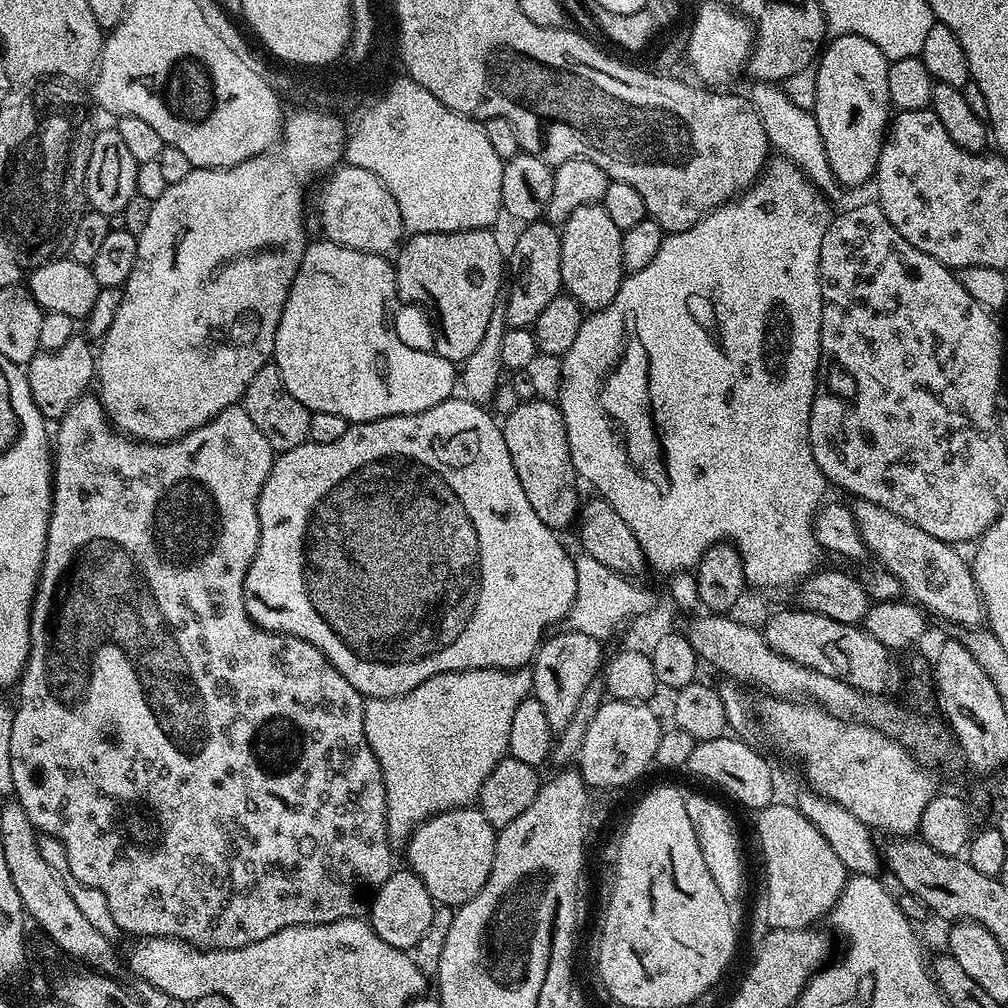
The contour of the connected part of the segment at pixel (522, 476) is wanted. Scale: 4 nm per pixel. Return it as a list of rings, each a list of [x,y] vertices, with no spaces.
[[[521,399],[520,405],[503,417],[502,427],[506,450],[510,450],[510,462],[514,462],[518,482],[522,482],[522,490],[526,490],[530,506],[534,506],[534,512],[542,522],[546,522],[546,526],[561,530],[577,523],[582,495],[576,489],[578,477],[570,458],[568,431],[559,403],[552,401],[551,404],[540,399]]]

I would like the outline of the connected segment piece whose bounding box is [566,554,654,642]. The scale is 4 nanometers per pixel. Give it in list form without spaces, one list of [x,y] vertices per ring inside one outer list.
[[[580,554],[575,557],[576,562],[576,597],[572,608],[566,617],[566,624],[573,632],[590,634],[596,640],[607,641],[607,636],[616,632],[619,624],[627,625],[633,617],[640,616],[653,607],[652,596],[631,579],[620,573],[602,566],[602,562],[594,562],[594,558]]]

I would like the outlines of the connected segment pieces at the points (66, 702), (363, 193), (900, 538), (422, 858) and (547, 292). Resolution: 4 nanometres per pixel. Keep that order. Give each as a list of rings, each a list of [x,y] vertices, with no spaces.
[[[81,394],[81,395],[79,395],[79,396],[77,396],[77,397],[76,397],[76,400],[75,400],[75,401],[74,401],[74,402],[73,402],[73,403],[72,403],[72,405],[71,405],[71,406],[69,406],[69,408],[68,408],[68,409],[67,409],[67,410],[66,410],[66,414],[65,414],[65,415],[64,415],[64,416],[62,416],[62,417],[60,417],[60,419],[59,419],[59,421],[58,421],[58,423],[57,423],[57,424],[56,424],[56,425],[55,425],[55,428],[54,428],[54,489],[53,489],[53,491],[52,491],[52,517],[51,517],[51,518],[50,518],[50,522],[49,522],[49,523],[48,523],[48,545],[47,545],[47,546],[46,546],[46,550],[45,550],[45,551],[44,551],[44,568],[43,568],[43,570],[42,570],[42,571],[40,571],[40,583],[39,583],[39,584],[37,584],[37,586],[36,586],[36,598],[35,598],[35,600],[33,600],[33,601],[32,601],[32,625],[31,625],[31,626],[30,626],[30,654],[29,654],[29,655],[28,655],[28,665],[27,665],[27,666],[25,666],[25,668],[24,668],[24,674],[23,674],[23,676],[21,676],[21,677],[20,677],[20,679],[19,679],[19,681],[18,681],[18,689],[19,689],[19,688],[20,688],[20,705],[18,705],[18,704],[16,704],[16,705],[15,705],[15,708],[14,708],[14,714],[13,714],[13,730],[12,730],[12,731],[11,731],[11,733],[10,733],[10,765],[11,765],[11,769],[12,769],[12,770],[13,770],[13,782],[12,782],[12,792],[13,792],[13,793],[14,793],[14,800],[15,800],[15,803],[17,803],[17,804],[20,804],[20,805],[21,805],[21,806],[22,806],[22,810],[26,810],[26,814],[27,814],[27,815],[28,815],[28,817],[29,817],[29,818],[30,818],[30,822],[31,822],[31,823],[32,823],[32,824],[33,824],[33,826],[35,826],[35,828],[37,828],[37,829],[38,829],[38,830],[39,830],[39,831],[40,831],[40,832],[41,832],[41,833],[43,833],[43,835],[45,835],[45,836],[53,836],[53,837],[54,837],[54,838],[58,838],[58,842],[62,842],[62,843],[63,843],[63,844],[64,844],[64,849],[65,849],[65,850],[66,850],[66,858],[67,858],[67,859],[68,859],[68,865],[69,865],[69,866],[70,866],[70,870],[71,870],[71,871],[72,871],[72,873],[73,873],[73,874],[74,874],[74,878],[78,878],[78,882],[82,882],[82,883],[83,883],[83,884],[85,884],[85,885],[86,885],[86,886],[94,886],[94,890],[102,890],[102,894],[106,894],[106,903],[107,903],[107,904],[109,904],[109,906],[110,906],[110,914],[114,914],[114,922],[115,922],[115,923],[116,923],[116,925],[118,925],[118,926],[119,926],[119,927],[120,927],[120,930],[121,930],[121,933],[124,933],[124,934],[127,934],[127,932],[129,932],[129,934],[130,934],[130,935],[132,935],[132,938],[147,938],[147,937],[150,937],[150,936],[166,936],[166,937],[168,937],[168,938],[169,938],[169,939],[171,939],[171,940],[183,940],[183,941],[184,941],[184,943],[185,943],[185,945],[188,945],[188,946],[191,946],[191,947],[192,947],[192,948],[193,948],[193,949],[196,949],[196,950],[211,950],[211,949],[214,949],[214,948],[241,948],[241,947],[242,947],[242,946],[250,946],[250,942],[262,942],[262,938],[270,938],[270,934],[274,934],[274,933],[275,933],[275,932],[277,932],[277,931],[278,931],[278,930],[282,930],[282,929],[283,929],[283,928],[289,928],[289,927],[290,927],[290,926],[294,926],[294,925],[295,925],[295,924],[329,924],[329,923],[330,923],[330,922],[334,922],[334,921],[335,921],[335,920],[347,920],[347,919],[349,919],[349,918],[356,918],[356,917],[359,917],[359,916],[360,916],[360,915],[361,915],[361,913],[363,913],[363,912],[360,912],[360,911],[362,911],[362,910],[363,910],[363,908],[364,908],[364,911],[365,911],[365,908],[366,908],[366,901],[367,901],[367,900],[368,900],[368,899],[369,899],[369,896],[370,896],[370,894],[372,894],[372,893],[375,893],[375,891],[376,891],[376,889],[378,889],[378,888],[380,888],[380,887],[381,887],[381,886],[382,886],[382,882],[386,882],[386,878],[390,878],[390,874],[391,874],[391,873],[392,873],[392,871],[394,871],[394,864],[392,864],[392,848],[393,848],[393,845],[392,845],[392,844],[391,844],[391,843],[390,843],[390,841],[389,841],[389,838],[388,838],[388,807],[387,807],[387,806],[386,806],[386,786],[385,786],[385,785],[384,785],[384,779],[383,779],[383,778],[382,778],[382,770],[381,770],[381,769],[380,769],[380,763],[379,763],[379,762],[378,762],[378,758],[377,758],[377,757],[376,757],[376,755],[375,755],[375,754],[374,754],[374,750],[370,750],[370,746],[369,746],[369,745],[368,745],[368,739],[367,739],[367,738],[366,738],[366,730],[365,730],[365,729],[364,729],[364,706],[365,706],[365,703],[366,703],[366,700],[365,700],[365,697],[363,697],[363,696],[361,696],[361,694],[360,694],[360,692],[359,692],[359,691],[358,691],[358,690],[354,690],[354,686],[350,686],[350,682],[346,682],[346,678],[342,678],[342,674],[338,674],[338,670],[337,670],[337,669],[336,669],[336,668],[335,668],[335,667],[334,667],[334,665],[332,665],[332,664],[331,664],[331,663],[330,663],[330,662],[329,662],[329,660],[328,660],[328,659],[327,659],[327,658],[326,658],[326,654],[322,654],[322,650],[318,650],[318,649],[317,649],[317,648],[315,648],[315,647],[314,647],[314,646],[313,646],[313,644],[311,644],[311,643],[310,643],[310,642],[306,642],[306,641],[305,641],[305,640],[303,640],[303,639],[302,639],[302,638],[298,638],[298,637],[297,637],[297,636],[287,636],[287,634],[285,634],[285,632],[268,632],[268,631],[267,631],[267,630],[266,630],[266,629],[265,629],[265,628],[259,628],[259,627],[258,627],[258,625],[256,625],[256,624],[255,624],[255,623],[254,623],[254,621],[252,621],[252,619],[250,619],[250,618],[249,618],[249,617],[248,617],[248,615],[247,615],[247,614],[246,614],[246,606],[245,606],[245,605],[244,605],[244,579],[245,579],[245,578],[246,578],[246,574],[247,574],[247,573],[248,573],[248,567],[249,567],[249,566],[250,566],[250,562],[251,562],[251,561],[252,561],[252,560],[253,560],[253,559],[254,559],[254,558],[255,558],[255,557],[256,557],[256,551],[257,551],[257,550],[258,550],[258,542],[259,542],[259,541],[260,541],[260,523],[259,523],[259,522],[258,522],[258,498],[259,498],[259,497],[260,497],[260,491],[261,491],[261,490],[262,490],[262,486],[263,486],[263,485],[264,485],[264,483],[265,483],[265,482],[266,482],[266,478],[267,478],[267,477],[268,477],[268,475],[269,475],[269,474],[270,474],[270,470],[271,470],[271,469],[272,469],[272,462],[273,462],[273,459],[274,459],[274,453],[273,453],[273,451],[272,451],[272,447],[271,447],[271,446],[270,446],[270,442],[266,442],[266,434],[262,434],[262,430],[258,430],[258,426],[254,426],[254,421],[252,421],[252,420],[251,420],[251,418],[250,418],[250,414],[246,414],[246,410],[245,410],[245,409],[244,409],[244,408],[243,408],[243,407],[242,407],[242,406],[233,406],[233,407],[230,407],[230,408],[227,408],[227,409],[226,409],[226,410],[222,410],[222,411],[221,411],[221,412],[219,412],[219,413],[218,413],[218,415],[217,415],[217,416],[211,416],[211,417],[210,417],[210,418],[209,418],[209,419],[208,419],[208,420],[207,420],[207,422],[206,422],[206,423],[204,423],[204,424],[203,424],[203,425],[202,425],[202,426],[198,426],[198,427],[197,427],[197,428],[195,428],[195,429],[194,429],[194,430],[190,430],[190,431],[189,431],[189,432],[188,432],[188,433],[186,433],[186,435],[184,435],[184,436],[179,436],[179,438],[177,438],[177,440],[169,440],[169,441],[167,441],[167,442],[165,442],[165,443],[162,443],[162,444],[149,444],[149,443],[147,443],[147,442],[137,442],[137,441],[136,441],[136,440],[135,440],[135,439],[133,439],[133,437],[131,437],[131,436],[129,436],[129,435],[127,435],[127,434],[125,434],[125,433],[123,433],[123,432],[121,432],[121,431],[119,431],[119,430],[117,430],[117,429],[116,429],[116,428],[115,428],[115,427],[114,427],[114,425],[113,425],[113,423],[112,423],[112,421],[111,421],[111,420],[109,420],[109,418],[108,418],[108,413],[107,413],[107,412],[105,412],[105,410],[104,410],[104,405],[103,405],[103,404],[101,404],[101,402],[100,402],[100,397],[99,397],[99,395],[96,395],[96,394],[92,394],[92,396],[88,396],[88,395],[89,395],[89,394]]]
[[[341,165],[334,171],[322,196],[320,214],[323,235],[330,241],[364,252],[391,253],[404,236],[401,210],[394,196],[386,190],[376,174],[362,167]]]
[[[857,499],[855,503],[850,509],[865,549],[880,559],[877,560],[879,567],[900,580],[901,589],[915,603],[927,613],[934,612],[952,624],[961,624],[959,627],[964,630],[985,623],[984,604],[980,601],[980,592],[972,577],[969,561],[963,560],[953,545],[944,544],[938,538],[926,534],[926,530],[918,530],[918,526],[898,518],[898,514],[882,506],[871,504],[869,500]]]
[[[479,807],[455,808],[449,812],[442,812],[438,816],[431,816],[425,820],[407,841],[408,860],[411,871],[422,878],[426,890],[432,895],[436,904],[451,904],[459,906],[470,902],[486,886],[486,878],[492,869],[494,862],[494,850],[496,849],[497,829],[492,828],[490,822],[483,815]]]
[[[543,219],[533,220],[520,236],[516,253],[510,260],[516,263],[516,277],[511,277],[503,301],[504,318],[508,328],[526,328],[535,325],[536,319],[546,310],[548,303],[561,295],[560,282],[560,234],[553,225]]]

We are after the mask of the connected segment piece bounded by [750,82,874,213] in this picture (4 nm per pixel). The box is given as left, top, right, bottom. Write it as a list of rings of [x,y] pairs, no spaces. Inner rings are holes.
[[[756,82],[751,85],[750,99],[752,105],[758,110],[762,118],[762,126],[768,135],[769,145],[776,148],[777,153],[783,154],[791,160],[796,167],[804,171],[804,175],[817,192],[824,195],[825,200],[837,213],[846,210],[854,210],[858,206],[869,203],[873,199],[874,192],[871,187],[861,186],[858,188],[846,188],[838,183],[836,175],[830,170],[830,162],[826,158],[826,146],[822,142],[822,134],[818,130],[818,122],[811,111],[808,112],[800,104],[795,104],[786,93],[783,92],[781,85],[776,82]]]

